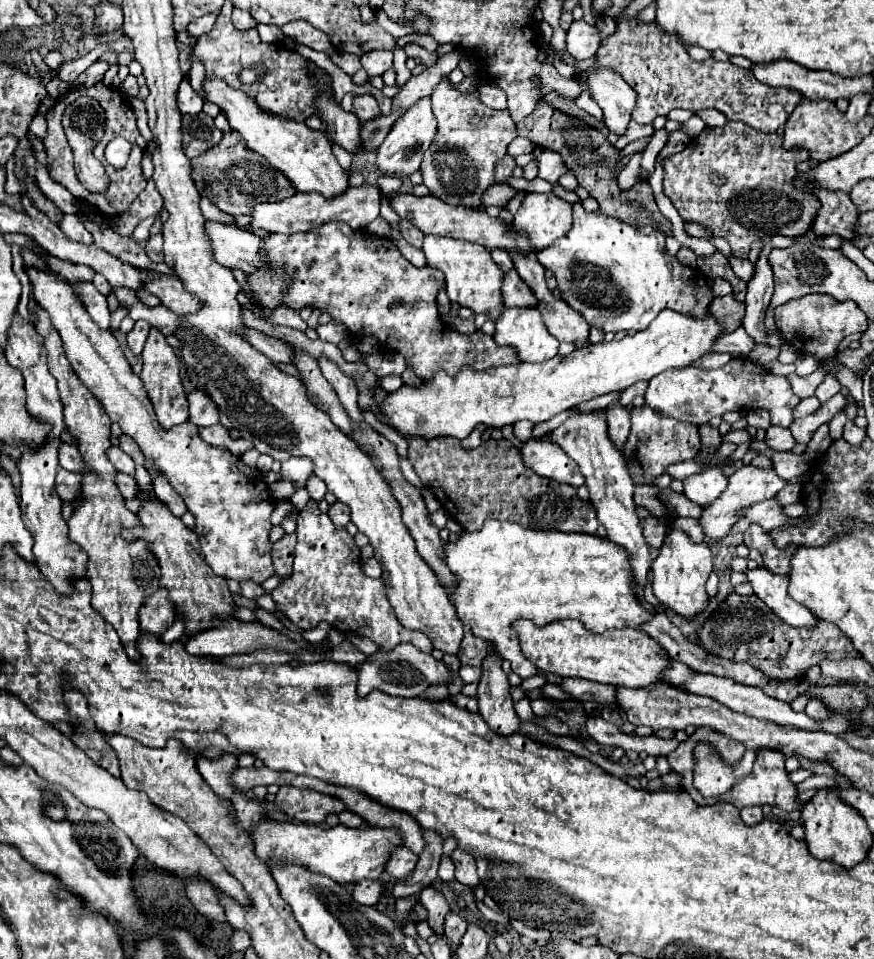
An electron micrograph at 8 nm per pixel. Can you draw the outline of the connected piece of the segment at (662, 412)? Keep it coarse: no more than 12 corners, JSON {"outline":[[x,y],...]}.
{"outline":[[750,359],[670,369],[648,383],[660,417],[704,425],[768,409],[788,427],[800,403],[786,377]]}

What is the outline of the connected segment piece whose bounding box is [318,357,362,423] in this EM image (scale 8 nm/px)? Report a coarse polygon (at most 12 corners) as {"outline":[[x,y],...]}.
{"outline":[[318,359],[322,375],[334,387],[342,407],[354,423],[362,421],[358,411],[356,383],[336,363]]}

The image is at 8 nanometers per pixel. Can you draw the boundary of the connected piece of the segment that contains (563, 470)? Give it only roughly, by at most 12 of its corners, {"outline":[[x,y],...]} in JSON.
{"outline":[[544,439],[522,441],[520,455],[538,475],[584,485],[578,465]]}

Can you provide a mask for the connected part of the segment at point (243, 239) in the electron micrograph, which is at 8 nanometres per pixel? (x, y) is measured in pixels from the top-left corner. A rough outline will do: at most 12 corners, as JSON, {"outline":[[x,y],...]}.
{"outline":[[206,221],[214,259],[254,273],[258,235]]}

